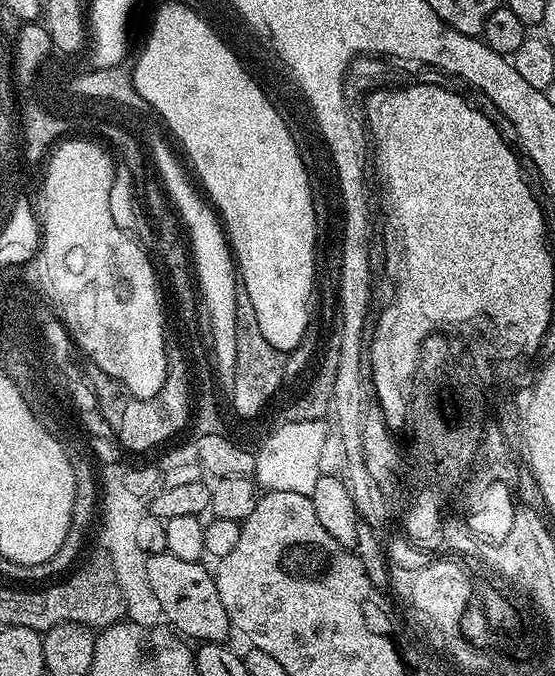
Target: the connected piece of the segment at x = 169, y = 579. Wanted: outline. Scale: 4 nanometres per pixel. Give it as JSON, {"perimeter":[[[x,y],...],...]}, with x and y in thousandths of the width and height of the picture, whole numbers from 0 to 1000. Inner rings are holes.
{"perimeter":[[[299,815],[267,824],[263,855],[270,855],[270,873],[277,873],[277,885],[285,885],[294,916],[303,916],[326,942],[341,948],[393,953],[413,945],[411,935],[420,933],[420,926],[411,917],[407,896],[400,896],[400,885],[393,885],[389,854],[368,839],[366,833],[351,834],[333,831],[330,825],[314,825],[314,820]]]}

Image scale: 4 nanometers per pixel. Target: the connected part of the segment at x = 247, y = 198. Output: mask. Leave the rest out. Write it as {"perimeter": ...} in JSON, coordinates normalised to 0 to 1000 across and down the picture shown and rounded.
{"perimeter":[[[295,6],[295,7],[292,7],[292,9],[290,9],[290,12],[288,12],[288,19],[285,19],[285,21],[283,21],[283,24],[281,24],[281,43],[277,43],[277,44],[276,44],[276,47],[274,47],[274,49],[270,49],[270,50],[268,50],[268,53],[267,53],[267,61],[263,61],[263,62],[261,62],[261,65],[259,65],[259,72],[256,72],[256,74],[254,74],[254,77],[252,77],[252,84],[249,84],[249,86],[247,86],[247,89],[245,89],[245,96],[241,96],[241,98],[240,98],[240,101],[238,101],[238,112],[234,112],[234,121],[236,121],[236,123],[238,123],[238,126],[240,126],[240,127],[243,127],[243,129],[245,129],[245,139],[249,139],[249,141],[254,141],[254,142],[256,142],[256,145],[259,145],[259,146],[261,146],[261,148],[263,148],[263,151],[265,151],[265,152],[267,152],[267,154],[268,154],[268,155],[270,155],[270,158],[274,158],[274,163],[285,163],[285,164],[286,164],[286,166],[295,166],[295,172],[305,172],[305,179],[306,179],[306,180],[308,180],[308,183],[310,183],[310,189],[317,189],[317,195],[324,195],[324,201],[332,201],[332,213],[339,213],[339,225],[346,225],[346,237],[353,237],[353,243],[360,243],[360,254],[368,254],[368,266],[375,266],[375,278],[382,278],[382,290],[389,290],[389,296],[396,296],[396,308],[404,308],[404,320],[411,320],[411,331],[418,331],[418,349],[425,349],[425,367],[432,367],[432,391],[440,391],[440,396],[438,396],[438,398],[436,398],[436,401],[434,401],[434,402],[431,402],[431,404],[429,404],[429,414],[431,414],[431,419],[432,419],[432,420],[434,420],[434,422],[436,422],[436,426],[438,426],[438,430],[443,430],[443,432],[447,432],[447,433],[449,433],[449,435],[450,435],[450,453],[458,453],[458,466],[459,466],[459,467],[463,467],[463,469],[465,469],[465,488],[467,488],[467,490],[470,490],[470,491],[472,491],[472,494],[481,494],[481,496],[483,496],[483,501],[485,501],[485,503],[490,503],[490,504],[492,504],[492,506],[495,506],[495,507],[497,507],[497,509],[499,509],[499,513],[524,513],[524,510],[526,510],[526,507],[528,507],[528,506],[532,506],[532,504],[533,504],[533,503],[541,503],[541,490],[544,490],[544,488],[546,488],[546,485],[544,485],[544,463],[546,463],[546,462],[548,462],[548,444],[555,444],[555,414],[557,414],[557,413],[559,413],[559,392],[557,392],[557,388],[555,388],[555,370],[562,370],[562,368],[564,368],[564,367],[555,367],[555,358],[548,358],[548,355],[541,355],[541,352],[544,352],[544,349],[551,349],[551,346],[555,346],[555,337],[568,337],[568,336],[569,336],[569,330],[568,330],[568,328],[566,328],[566,320],[568,320],[568,318],[569,318],[569,317],[568,317],[568,305],[566,305],[566,303],[564,303],[564,302],[562,302],[562,290],[541,290],[541,247],[544,247],[544,246],[546,246],[546,234],[544,234],[544,228],[541,228],[541,226],[539,226],[539,216],[537,216],[537,214],[533,214],[533,213],[532,213],[532,207],[530,207],[530,204],[528,204],[528,203],[526,203],[526,198],[524,198],[524,192],[523,192],[523,191],[519,191],[519,189],[517,189],[517,180],[514,180],[514,178],[512,178],[512,175],[510,175],[510,172],[508,172],[508,169],[505,169],[505,167],[503,167],[503,163],[499,163],[499,161],[497,161],[497,158],[495,158],[495,155],[494,155],[494,154],[492,154],[492,152],[490,152],[490,148],[476,148],[476,142],[468,142],[468,136],[461,136],[461,124],[454,124],[454,118],[447,118],[447,112],[440,112],[440,107],[432,107],[432,87],[434,87],[434,84],[432,84],[432,83],[431,83],[431,81],[427,81],[427,78],[425,78],[425,77],[423,77],[423,75],[422,75],[422,71],[418,71],[418,70],[414,70],[414,68],[407,68],[407,67],[405,67],[405,68],[402,68],[402,70],[396,70],[396,64],[395,64],[395,62],[386,62],[386,58],[387,58],[387,55],[386,55],[386,53],[384,53],[384,46],[382,46],[382,44],[380,44],[380,38],[378,38],[378,36],[377,36],[377,31],[375,31],[375,30],[373,30],[373,28],[369,28],[369,25],[368,25],[368,24],[366,24],[366,22],[364,22],[364,25],[360,25],[360,24],[359,24],[359,21],[357,21],[357,19],[353,19],[353,18],[351,18],[351,15],[350,15],[350,13],[346,13],[346,12],[337,12],[337,9],[335,9],[335,7],[332,7],[332,6]]]}

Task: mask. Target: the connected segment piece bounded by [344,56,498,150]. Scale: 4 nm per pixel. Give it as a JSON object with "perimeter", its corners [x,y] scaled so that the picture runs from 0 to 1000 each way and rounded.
{"perimeter":[[[643,83],[620,114],[620,143],[625,145],[629,155],[649,154],[647,176],[652,179],[652,195],[659,203],[665,220],[674,222],[681,216],[677,189],[670,189],[670,164],[667,163],[670,142],[692,142],[692,136],[737,136],[742,130],[778,130],[793,136],[807,136],[807,142],[822,142],[822,148],[829,148],[829,154],[836,154],[836,160],[850,160],[850,166],[858,166],[858,172],[865,172],[865,178],[879,178],[879,189],[897,188],[897,167],[890,151],[883,151],[883,145],[876,145],[834,118],[825,118],[791,104],[764,104],[759,105],[764,107],[759,112],[750,107],[719,107],[717,102],[705,101],[699,95],[705,93],[676,83]]]}

